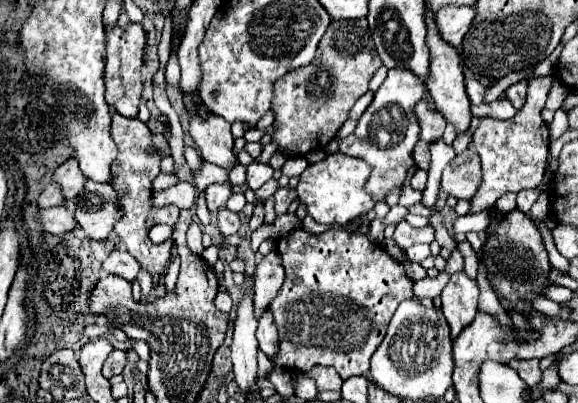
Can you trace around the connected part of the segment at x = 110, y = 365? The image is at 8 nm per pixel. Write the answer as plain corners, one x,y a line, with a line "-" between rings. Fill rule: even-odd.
114,350
110,354
110,358
104,362
104,368
102,368
102,374
106,378
112,378
114,374
120,374
126,366
126,352
124,350

